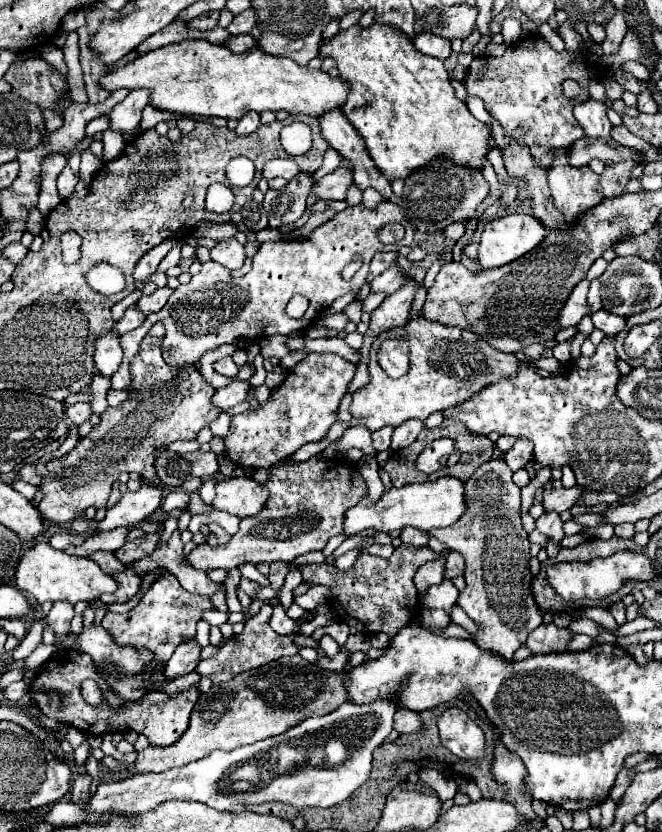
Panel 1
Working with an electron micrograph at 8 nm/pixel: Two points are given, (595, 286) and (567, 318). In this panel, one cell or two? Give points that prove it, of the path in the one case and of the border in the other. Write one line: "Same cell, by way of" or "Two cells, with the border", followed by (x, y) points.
Two cells, with the border (589, 314), (590, 307), (588, 306), (587, 302), (587, 295), (590, 282)

